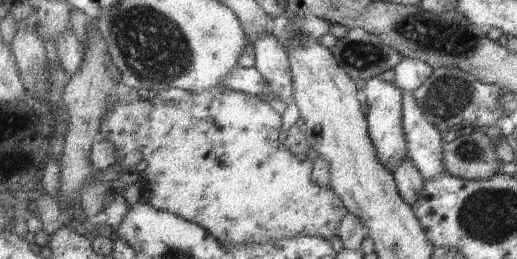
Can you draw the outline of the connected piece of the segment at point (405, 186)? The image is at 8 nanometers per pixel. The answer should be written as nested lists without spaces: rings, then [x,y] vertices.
[[[410,156],[403,157],[393,167],[392,172],[398,182],[399,193],[413,207],[421,199],[421,192],[425,189],[424,183],[426,181],[423,175],[421,175],[421,172],[417,169],[417,165],[415,165]]]

